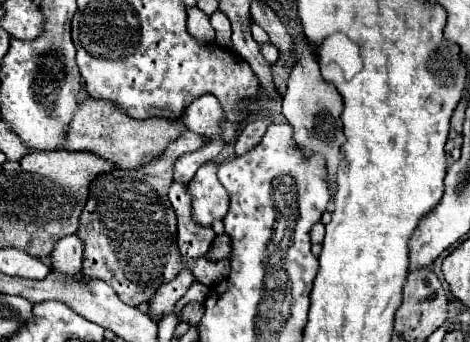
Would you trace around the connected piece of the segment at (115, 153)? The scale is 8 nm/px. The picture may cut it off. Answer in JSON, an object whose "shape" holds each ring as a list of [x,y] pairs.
{"shape":[[[90,98],[78,104],[78,112],[66,134],[64,150],[88,150],[114,162],[118,168],[138,170],[140,166],[160,158],[164,154],[164,148],[186,130],[188,128],[184,122],[168,118],[136,120],[130,118],[124,110],[118,110],[112,102]]]}

